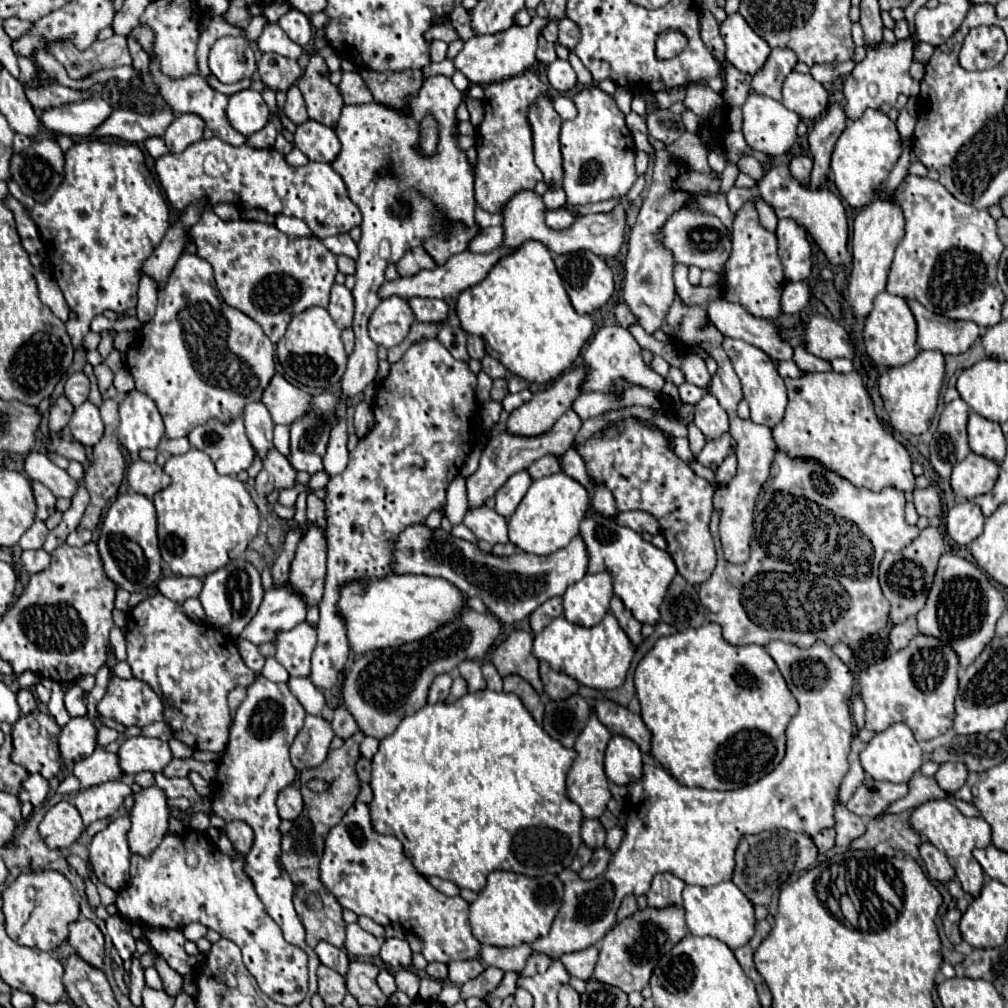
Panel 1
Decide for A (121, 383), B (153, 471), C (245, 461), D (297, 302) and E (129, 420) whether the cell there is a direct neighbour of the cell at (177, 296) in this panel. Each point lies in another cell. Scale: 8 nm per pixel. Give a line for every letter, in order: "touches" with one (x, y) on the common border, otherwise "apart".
A: touches (131, 376)
B: apart
C: touches (212, 417)
D: touches (230, 305)
E: touches (156, 407)

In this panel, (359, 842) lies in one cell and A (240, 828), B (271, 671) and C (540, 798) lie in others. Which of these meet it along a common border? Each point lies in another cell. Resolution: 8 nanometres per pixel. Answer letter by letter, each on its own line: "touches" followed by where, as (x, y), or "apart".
A: apart
B: apart
C: touches (398, 841)

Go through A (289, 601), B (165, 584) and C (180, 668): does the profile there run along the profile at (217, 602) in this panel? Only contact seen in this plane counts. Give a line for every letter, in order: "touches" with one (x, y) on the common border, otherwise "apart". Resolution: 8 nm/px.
A: touches (255, 615)
B: touches (202, 587)
C: touches (220, 631)

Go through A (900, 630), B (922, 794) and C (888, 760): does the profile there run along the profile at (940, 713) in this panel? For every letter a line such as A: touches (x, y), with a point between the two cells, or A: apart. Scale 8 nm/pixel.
A: touches (907, 643)
B: apart
C: touches (906, 725)

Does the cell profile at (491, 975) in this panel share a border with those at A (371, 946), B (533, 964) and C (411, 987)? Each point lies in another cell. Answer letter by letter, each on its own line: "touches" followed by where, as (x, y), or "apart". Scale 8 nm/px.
A: apart
B: apart
C: apart

